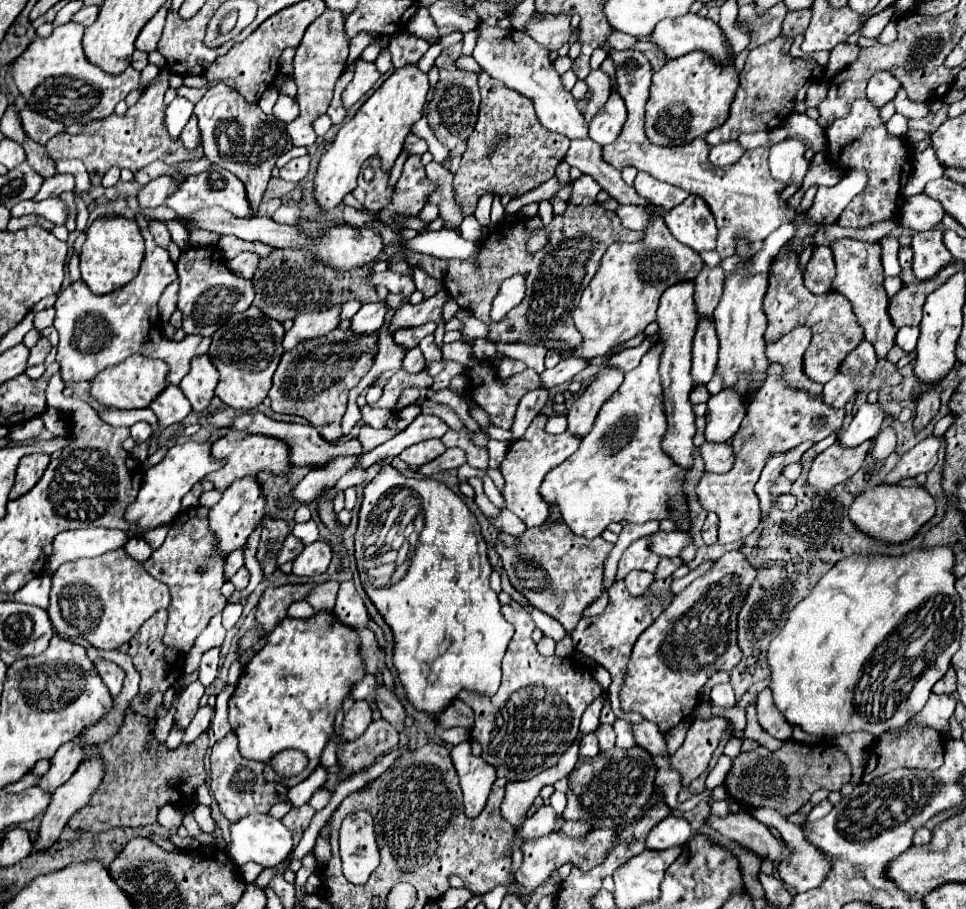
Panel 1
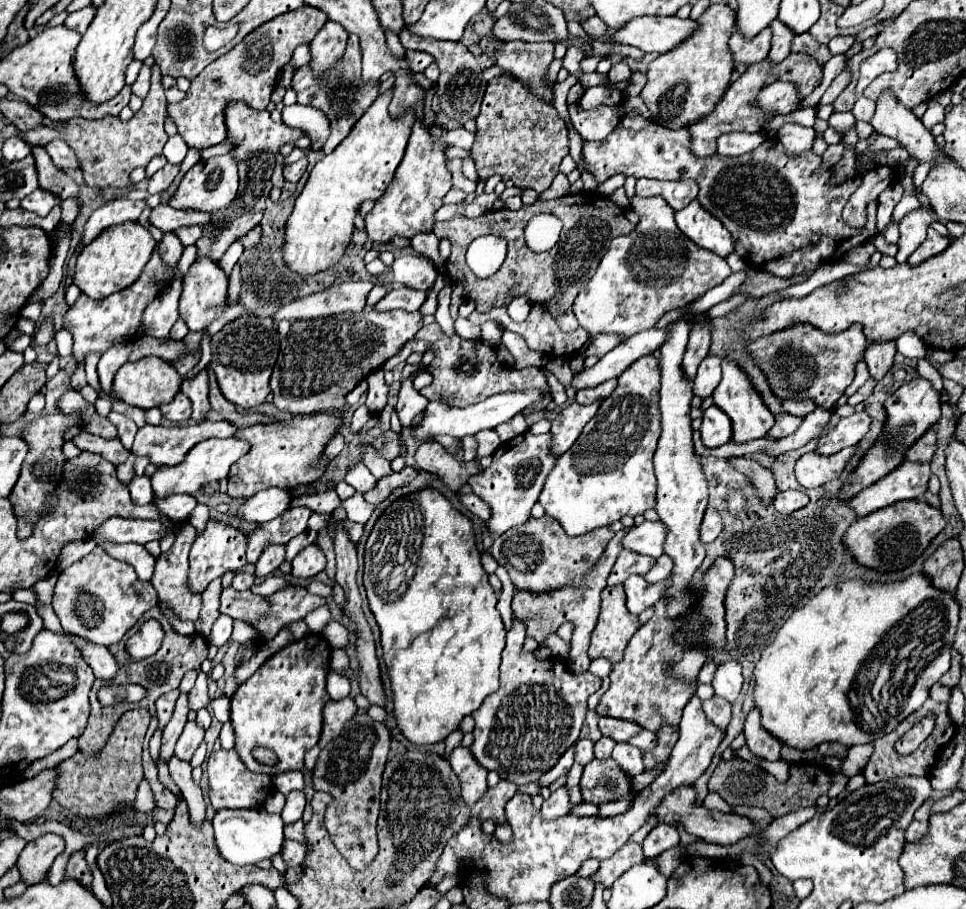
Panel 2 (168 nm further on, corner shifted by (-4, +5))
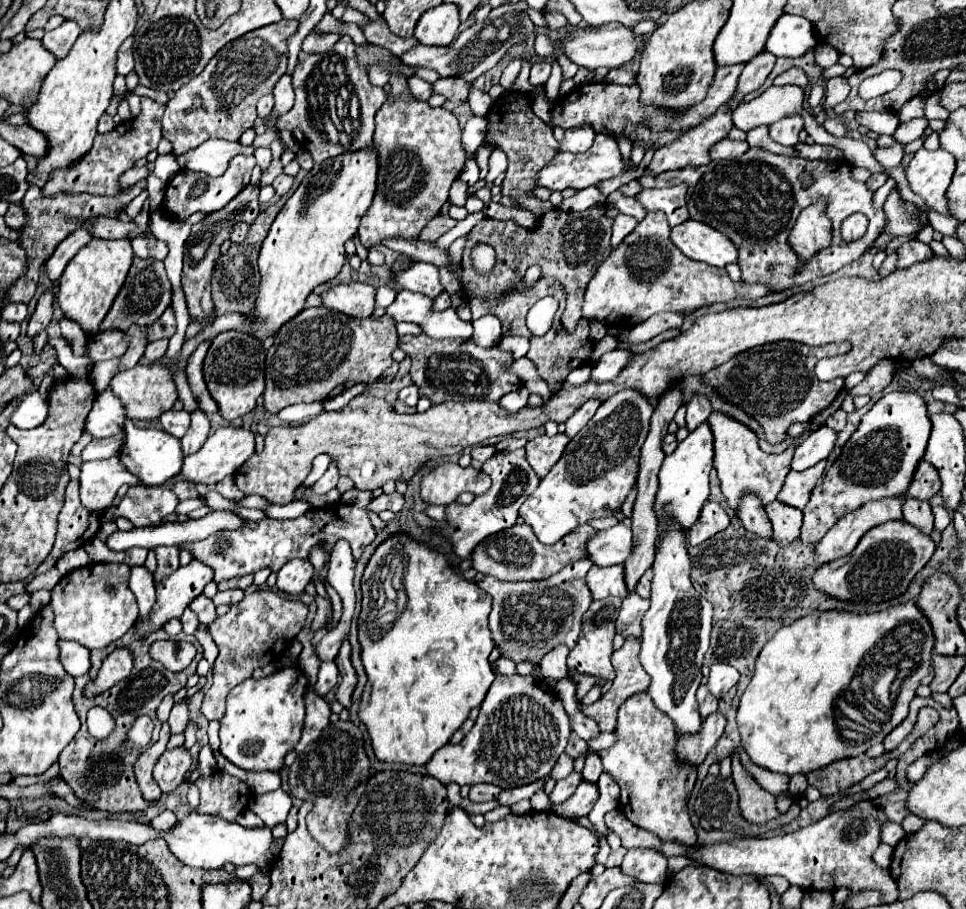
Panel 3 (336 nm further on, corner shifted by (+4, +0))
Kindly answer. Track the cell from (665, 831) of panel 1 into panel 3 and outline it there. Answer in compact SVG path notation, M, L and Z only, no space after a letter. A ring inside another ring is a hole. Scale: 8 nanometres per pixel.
M629 849L621 869L643 883L667 883L667 857L657 849Z

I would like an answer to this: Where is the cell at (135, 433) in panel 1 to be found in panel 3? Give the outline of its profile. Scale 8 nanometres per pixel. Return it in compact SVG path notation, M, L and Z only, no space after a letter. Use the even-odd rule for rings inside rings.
M125 419L125 443L121 449L121 463L129 473L137 475L143 485L161 485L163 481L175 477L181 471L183 453L181 443L173 435L161 429L139 429L131 419Z

